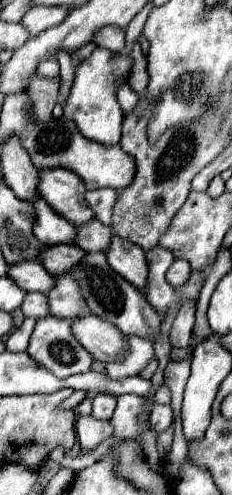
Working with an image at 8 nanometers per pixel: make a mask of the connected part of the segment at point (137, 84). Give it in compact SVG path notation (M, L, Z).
M136 42L133 46L131 57L133 59L133 68L128 78L128 83L137 94L143 93L149 83L149 75L147 75L147 61L141 53L141 46Z

